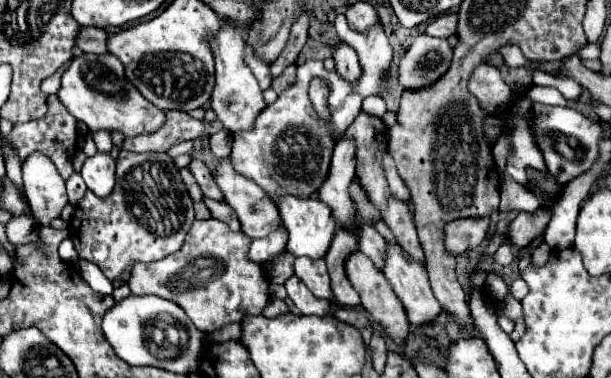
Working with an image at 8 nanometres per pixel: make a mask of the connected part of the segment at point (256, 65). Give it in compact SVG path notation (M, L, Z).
M246 45L246 63L250 65L252 73L256 75L256 79L258 79L258 83L260 83L260 87L262 87L262 89L268 89L268 87L270 87L270 83L272 83L270 67L268 67L264 61L260 61L248 45Z

